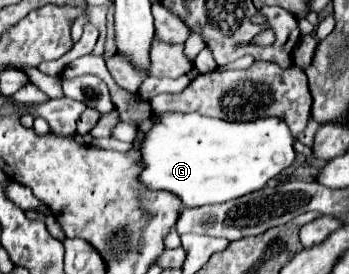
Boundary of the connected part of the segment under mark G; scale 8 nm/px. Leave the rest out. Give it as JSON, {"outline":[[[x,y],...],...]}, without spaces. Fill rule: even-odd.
{"outline":[[[166,112],[156,118],[160,120],[144,136],[142,162],[146,168],[140,174],[140,182],[152,190],[178,194],[184,207],[228,202],[262,190],[270,178],[278,176],[296,160],[296,138],[284,120],[276,116],[252,122],[226,122],[198,112]]]}

